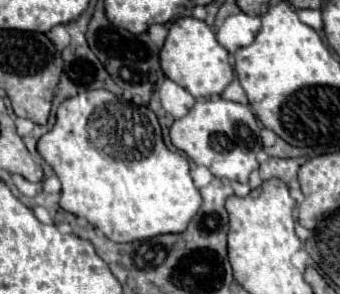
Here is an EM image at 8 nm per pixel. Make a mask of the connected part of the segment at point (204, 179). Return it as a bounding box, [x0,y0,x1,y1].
[181,151,219,193]

